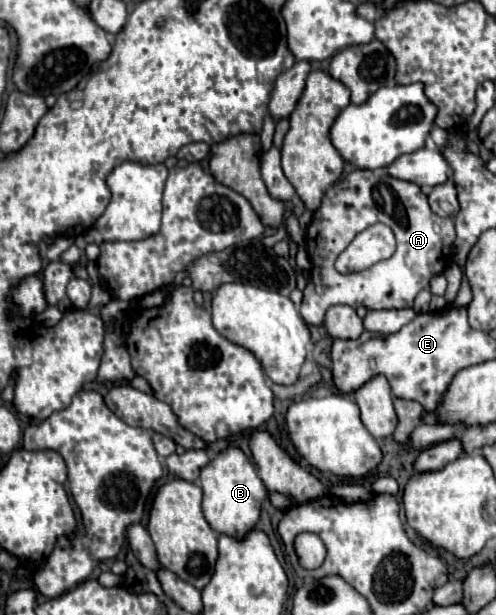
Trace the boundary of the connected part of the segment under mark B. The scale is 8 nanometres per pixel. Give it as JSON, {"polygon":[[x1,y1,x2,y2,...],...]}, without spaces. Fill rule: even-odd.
{"polygon":[[228,446,214,460,210,460,208,466,204,466,200,472,198,484,204,490,204,518,216,532,242,538,248,530,254,528,260,516,262,500,266,498,266,488,258,478,250,458,240,448]]}

